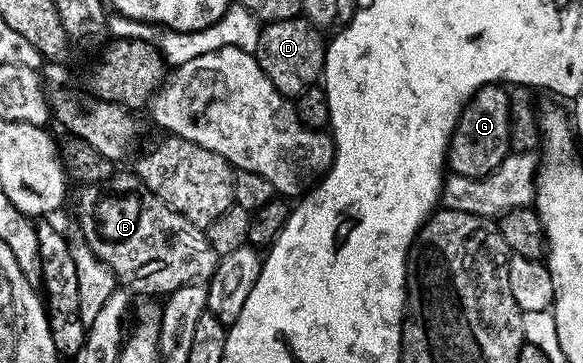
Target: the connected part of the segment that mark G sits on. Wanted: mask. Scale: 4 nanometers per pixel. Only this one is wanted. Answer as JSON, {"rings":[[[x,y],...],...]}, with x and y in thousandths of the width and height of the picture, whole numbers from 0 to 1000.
{"rings":[[[835,231],[816,251],[792,303],[768,394],[765,452],[780,482],[839,485],[875,427],[875,281],[871,242]]]}

